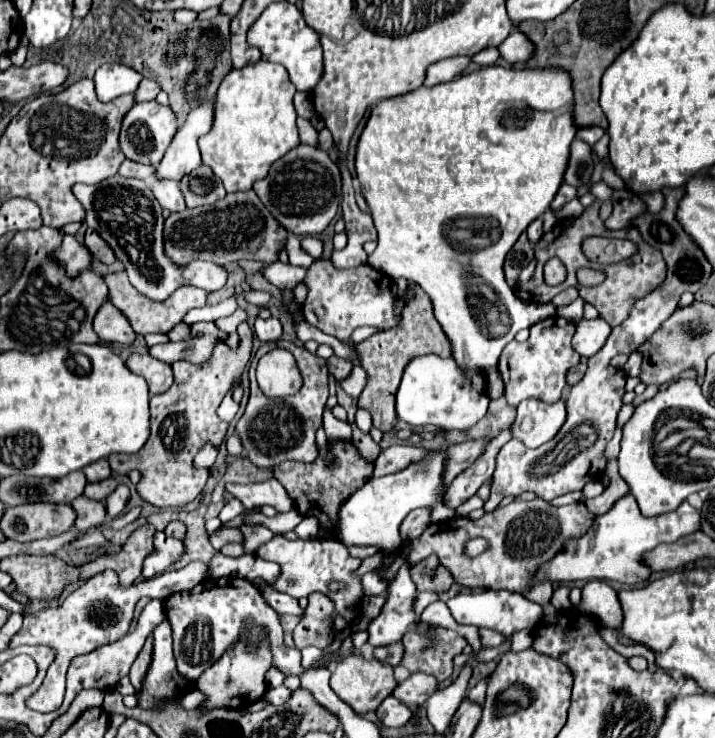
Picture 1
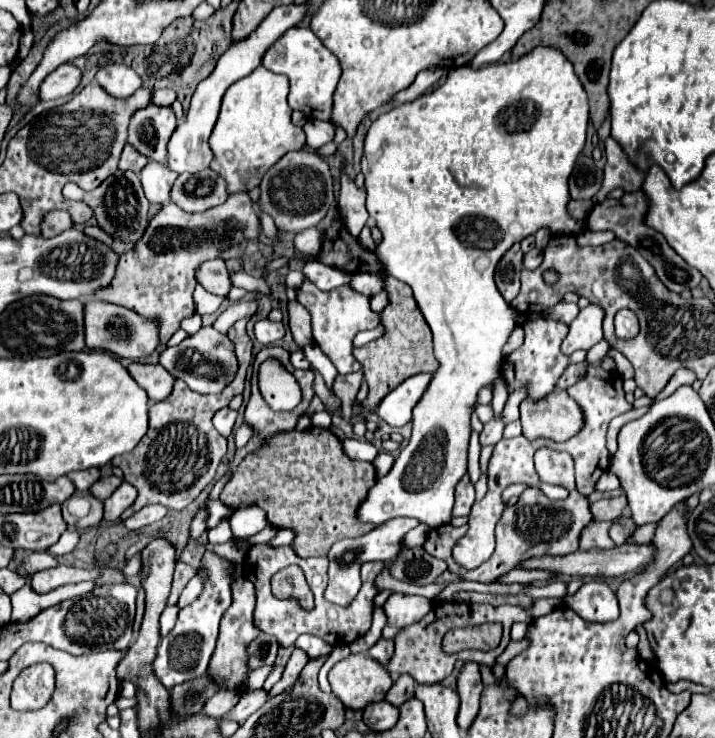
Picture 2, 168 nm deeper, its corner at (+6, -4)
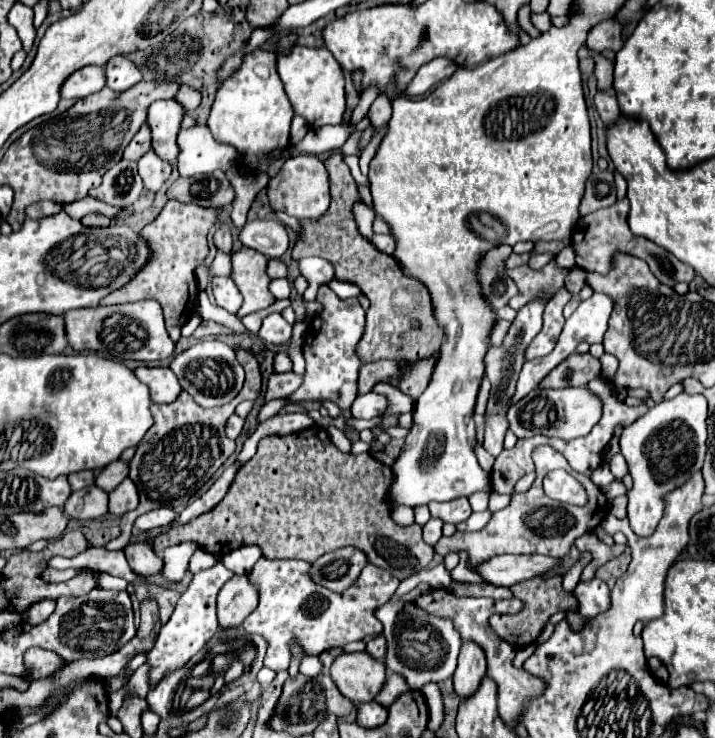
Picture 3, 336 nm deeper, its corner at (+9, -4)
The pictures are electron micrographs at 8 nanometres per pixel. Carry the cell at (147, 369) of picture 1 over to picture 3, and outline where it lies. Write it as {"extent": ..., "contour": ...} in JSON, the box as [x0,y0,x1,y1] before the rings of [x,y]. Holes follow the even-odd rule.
{"extent":[134,367,182,403],"contour":[[[136,367],[134,375],[148,385],[152,403],[170,403],[182,391],[176,375],[168,367]]]}

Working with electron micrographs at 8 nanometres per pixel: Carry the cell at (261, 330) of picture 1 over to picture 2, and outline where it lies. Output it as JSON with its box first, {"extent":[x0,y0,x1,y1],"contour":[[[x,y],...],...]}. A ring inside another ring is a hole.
{"extent":[255,319,285,345],"contour":[[[259,319],[255,323],[255,337],[257,337],[259,343],[271,345],[271,343],[275,343],[275,341],[285,337],[285,325],[269,321],[269,319]]]}

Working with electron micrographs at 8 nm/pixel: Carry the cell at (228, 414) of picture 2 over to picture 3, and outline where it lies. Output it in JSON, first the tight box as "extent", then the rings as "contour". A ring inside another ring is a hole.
{"extent":[226,415,244,439],"contour":[[[232,415],[232,417],[226,421],[226,435],[228,435],[230,439],[236,439],[236,437],[240,435],[240,431],[242,431],[242,425],[244,425],[244,419],[238,417],[238,415]]]}

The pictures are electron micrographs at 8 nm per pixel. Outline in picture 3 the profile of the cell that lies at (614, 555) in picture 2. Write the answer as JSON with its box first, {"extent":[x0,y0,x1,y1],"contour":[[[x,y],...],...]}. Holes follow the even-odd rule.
{"extent":[476,555,560,587],"contour":[[[498,555],[482,563],[476,573],[480,573],[488,583],[512,587],[518,581],[532,579],[536,575],[548,575],[560,567],[560,559],[546,555]]]}

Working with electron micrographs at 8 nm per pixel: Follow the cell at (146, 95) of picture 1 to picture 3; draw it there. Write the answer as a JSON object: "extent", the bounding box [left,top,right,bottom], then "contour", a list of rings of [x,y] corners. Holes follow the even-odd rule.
{"extent":[176,85,200,111],"contour":[[[182,85],[182,87],[178,89],[178,93],[176,93],[176,99],[184,105],[186,111],[190,111],[190,109],[196,109],[196,107],[198,107],[198,103],[200,103],[200,93],[198,93],[198,91],[194,93],[194,89],[188,89],[186,85]]]}

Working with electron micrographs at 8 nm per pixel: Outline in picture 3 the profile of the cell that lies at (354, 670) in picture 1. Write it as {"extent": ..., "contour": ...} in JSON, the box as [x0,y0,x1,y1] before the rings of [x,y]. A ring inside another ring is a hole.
{"extent":[330,651,386,705],"contour":[[[366,651],[342,653],[334,659],[330,667],[330,677],[348,701],[360,705],[366,701],[374,701],[374,697],[384,687],[384,669],[386,667],[370,657]]]}

